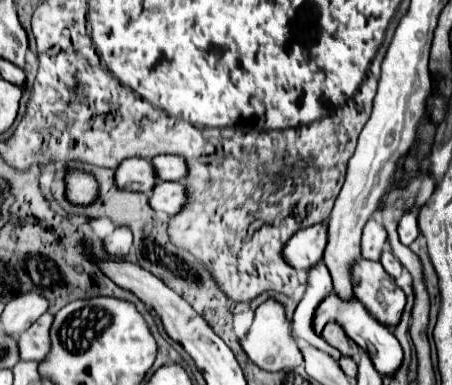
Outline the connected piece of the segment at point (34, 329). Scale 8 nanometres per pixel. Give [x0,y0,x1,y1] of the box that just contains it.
[19,312,51,360]

